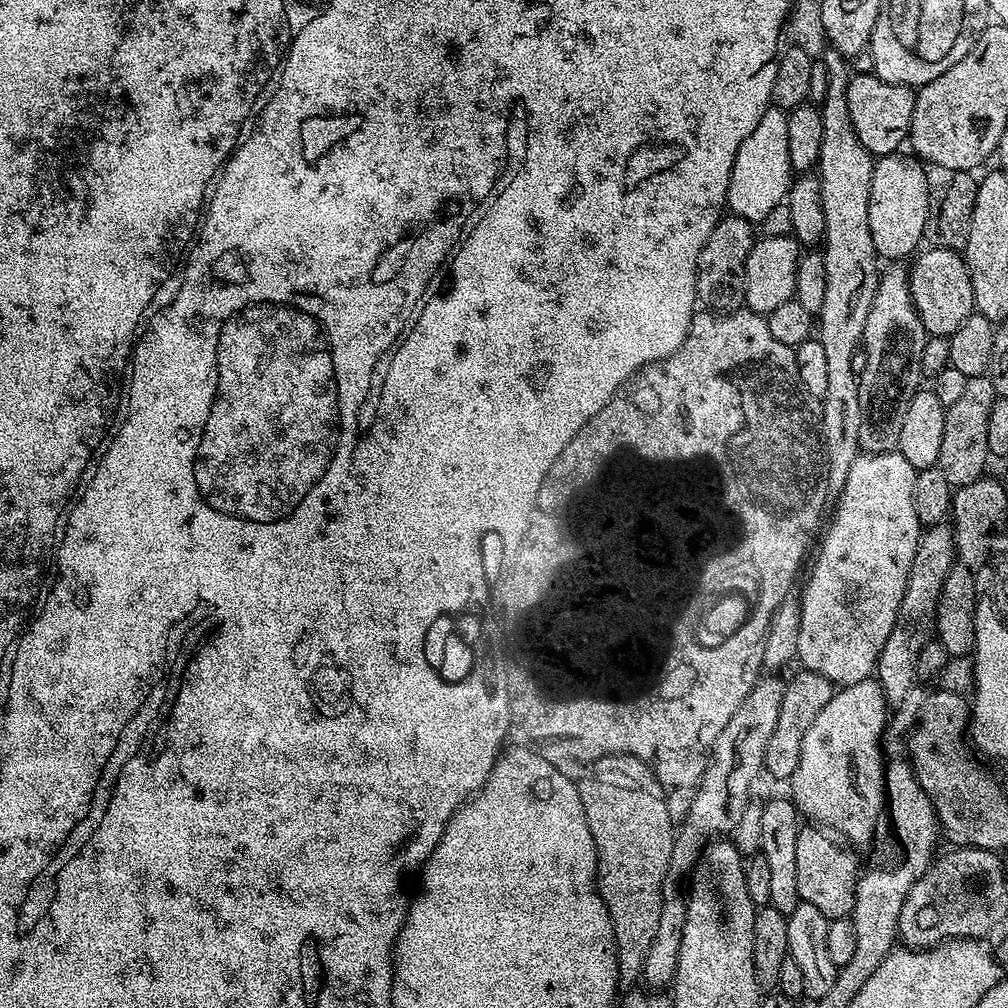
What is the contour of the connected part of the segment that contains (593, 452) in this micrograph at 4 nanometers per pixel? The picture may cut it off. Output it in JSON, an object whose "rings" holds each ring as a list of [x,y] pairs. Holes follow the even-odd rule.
{"rings":[[[700,310],[693,315],[692,325],[688,328],[688,336],[682,342],[679,350],[670,354],[664,360],[647,364],[646,367],[637,370],[625,382],[624,386],[616,391],[616,396],[610,398],[610,402],[606,402],[606,406],[602,406],[602,410],[598,410],[598,414],[594,414],[594,418],[590,418],[590,422],[586,426],[582,426],[576,431],[574,438],[570,438],[566,450],[562,450],[562,454],[558,454],[558,458],[550,466],[550,470],[538,490],[536,506],[532,510],[532,516],[528,520],[528,530],[524,535],[524,552],[517,555],[520,564],[528,564],[528,568],[524,568],[524,576],[520,576],[520,612],[516,612],[516,616],[520,616],[520,628],[516,628],[516,636],[520,636],[520,648],[528,648],[528,652],[532,652],[532,656],[548,656],[548,664],[540,664],[540,668],[536,668],[536,672],[532,672],[532,680],[528,680],[528,684],[548,684],[548,688],[552,688],[552,692],[556,692],[556,696],[560,696],[560,704],[511,704],[508,708],[510,713],[508,735],[515,747],[525,748],[542,758],[546,758],[546,762],[550,762],[550,766],[566,773],[571,773],[572,768],[587,769],[601,756],[633,756],[638,758],[656,775],[656,780],[660,784],[660,789],[664,792],[664,801],[670,810],[673,821],[683,821],[694,802],[699,783],[702,782],[703,772],[712,757],[715,739],[725,729],[730,718],[733,718],[738,706],[742,702],[746,702],[752,688],[761,679],[762,669],[764,668],[762,650],[766,646],[766,634],[770,630],[774,610],[778,610],[778,606],[783,600],[789,599],[791,592],[788,591],[791,590],[792,583],[796,580],[796,571],[799,570],[800,563],[803,562],[804,555],[808,552],[808,543],[811,542],[816,527],[818,527],[817,532],[821,527],[820,515],[824,512],[824,503],[827,502],[828,496],[830,497],[830,489],[826,479],[824,435],[820,433],[820,413],[821,409],[818,407],[817,397],[810,395],[802,386],[802,378],[798,378],[796,349],[790,346],[782,346],[782,342],[778,342],[770,335],[768,321],[761,313],[751,310],[737,310],[727,314],[713,314],[708,310]],[[748,552],[760,552],[760,560],[756,556],[748,556]],[[748,584],[753,584],[756,587],[756,593],[752,596],[756,608],[748,608]],[[552,668],[556,668],[556,680],[552,680],[552,676],[548,676],[548,672],[552,672]]]}

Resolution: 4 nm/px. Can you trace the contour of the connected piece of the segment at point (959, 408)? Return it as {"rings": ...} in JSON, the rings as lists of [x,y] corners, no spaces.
{"rings":[[[987,375],[969,376],[963,393],[954,401],[954,406],[944,409],[942,426],[942,450],[940,451],[939,468],[946,474],[946,482],[956,488],[981,479],[985,475],[984,467],[990,463],[986,433],[990,423],[990,410],[998,399],[994,386]]]}

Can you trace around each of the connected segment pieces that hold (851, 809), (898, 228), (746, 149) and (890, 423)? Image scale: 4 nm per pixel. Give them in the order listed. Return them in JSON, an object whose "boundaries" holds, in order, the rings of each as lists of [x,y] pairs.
{"boundaries":[[[[876,678],[845,684],[839,690],[833,691],[830,702],[822,706],[822,714],[818,714],[818,718],[810,722],[810,730],[806,730],[806,738],[802,738],[802,754],[798,758],[798,770],[794,770],[790,781],[792,787],[790,799],[805,821],[823,826],[833,833],[841,832],[849,840],[847,841],[849,845],[870,843],[872,835],[876,832],[876,823],[882,820],[886,812],[884,798],[886,756],[885,753],[880,753],[880,739],[884,736],[884,723],[888,720],[888,713],[890,707]]],[[[904,155],[881,156],[872,166],[870,238],[874,238],[877,257],[885,261],[888,259],[888,262],[903,261],[900,260],[903,256],[911,257],[921,247],[920,239],[922,241],[925,239],[930,213],[934,208],[933,197],[928,197],[925,165],[915,155]]],[[[765,108],[762,119],[750,138],[738,146],[738,154],[732,158],[732,173],[728,187],[727,211],[753,222],[763,222],[774,206],[785,203],[792,187],[794,173],[790,166],[790,126],[788,112],[783,108]]],[[[888,266],[881,271],[870,314],[866,314],[862,341],[866,366],[858,374],[858,402],[862,402],[866,425],[866,434],[860,437],[860,447],[868,454],[897,451],[906,406],[910,406],[910,398],[914,398],[922,383],[922,346],[926,346],[929,335],[912,301],[908,285],[909,269],[900,267],[904,266]]]]}

